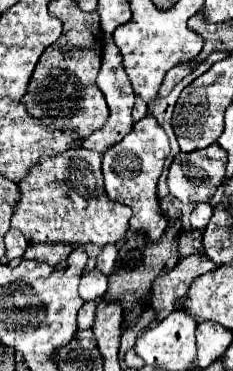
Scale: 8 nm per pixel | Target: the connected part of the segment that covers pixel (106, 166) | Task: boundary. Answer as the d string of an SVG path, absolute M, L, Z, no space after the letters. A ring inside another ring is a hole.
M146 115L144 119L132 125L130 133L122 141L108 147L102 155L106 195L112 201L120 201L134 211L130 219L130 227L134 231L144 231L150 237L150 241L158 241L168 225L168 217L160 209L160 199L156 191L156 183L158 183L158 177L162 173L164 159L168 157L168 153L170 153L168 135L164 133L160 123L152 115Z

